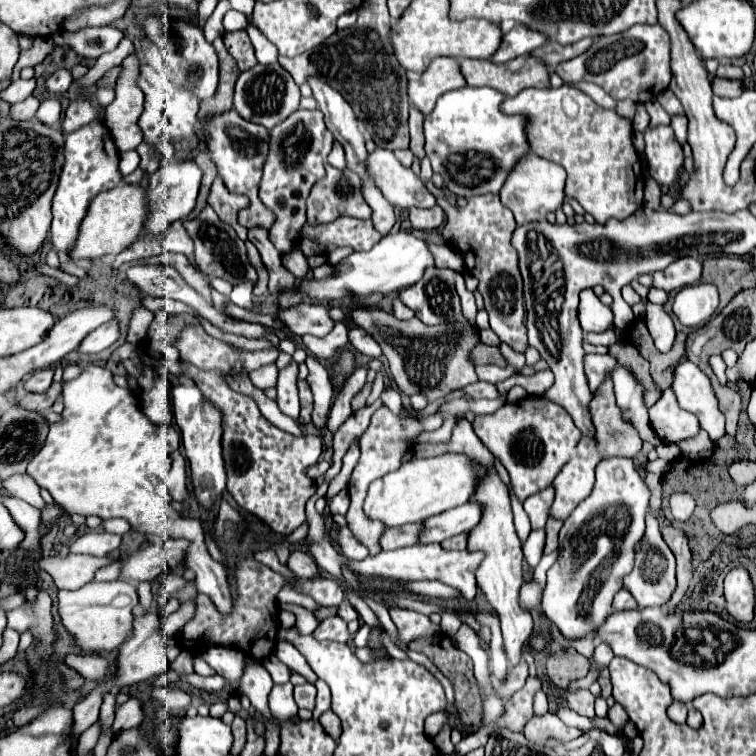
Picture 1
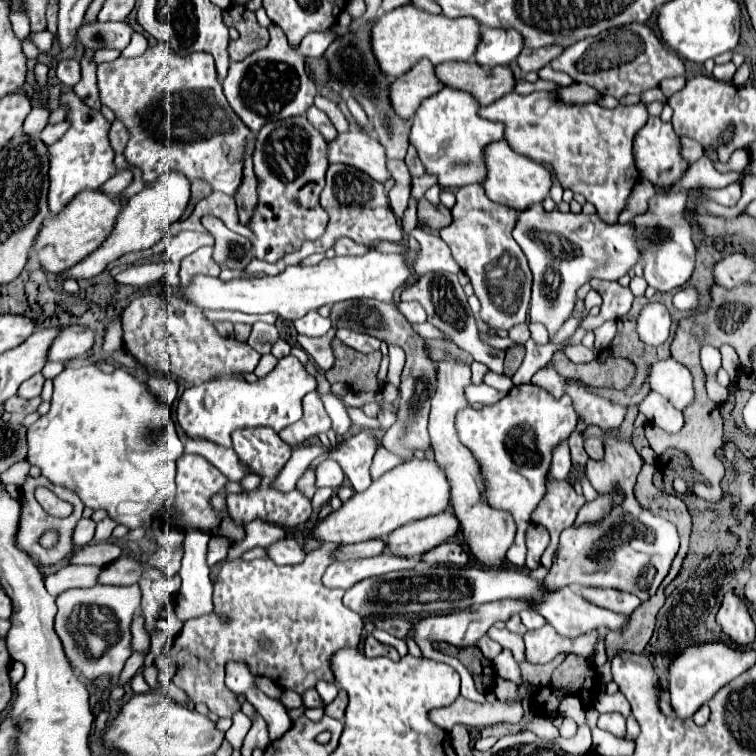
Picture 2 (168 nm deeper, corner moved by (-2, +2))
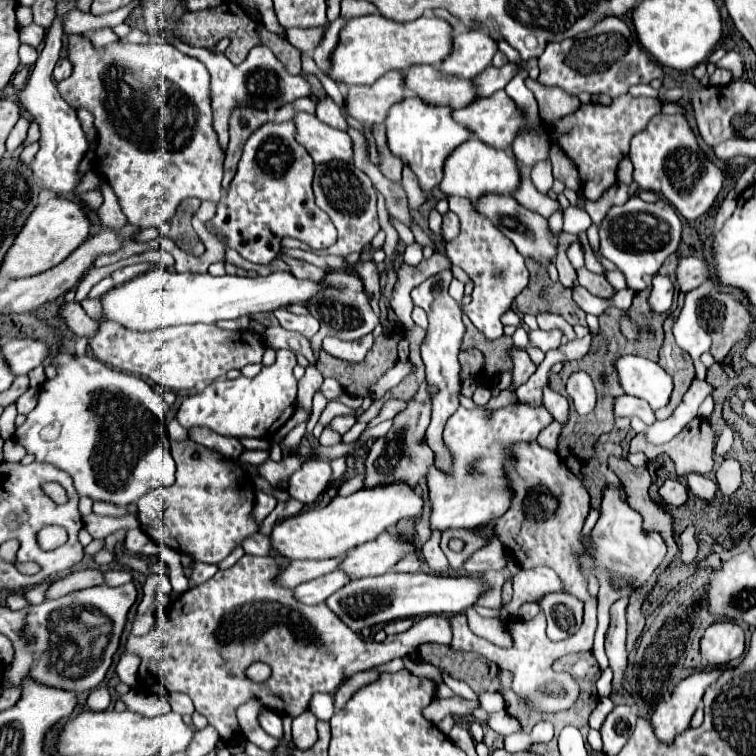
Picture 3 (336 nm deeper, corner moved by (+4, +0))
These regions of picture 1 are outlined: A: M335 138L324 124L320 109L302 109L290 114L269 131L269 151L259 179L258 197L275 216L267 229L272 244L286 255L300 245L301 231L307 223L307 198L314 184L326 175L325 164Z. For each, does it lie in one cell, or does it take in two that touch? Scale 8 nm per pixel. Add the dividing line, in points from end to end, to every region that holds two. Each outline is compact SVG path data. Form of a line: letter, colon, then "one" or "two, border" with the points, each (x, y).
A: one

